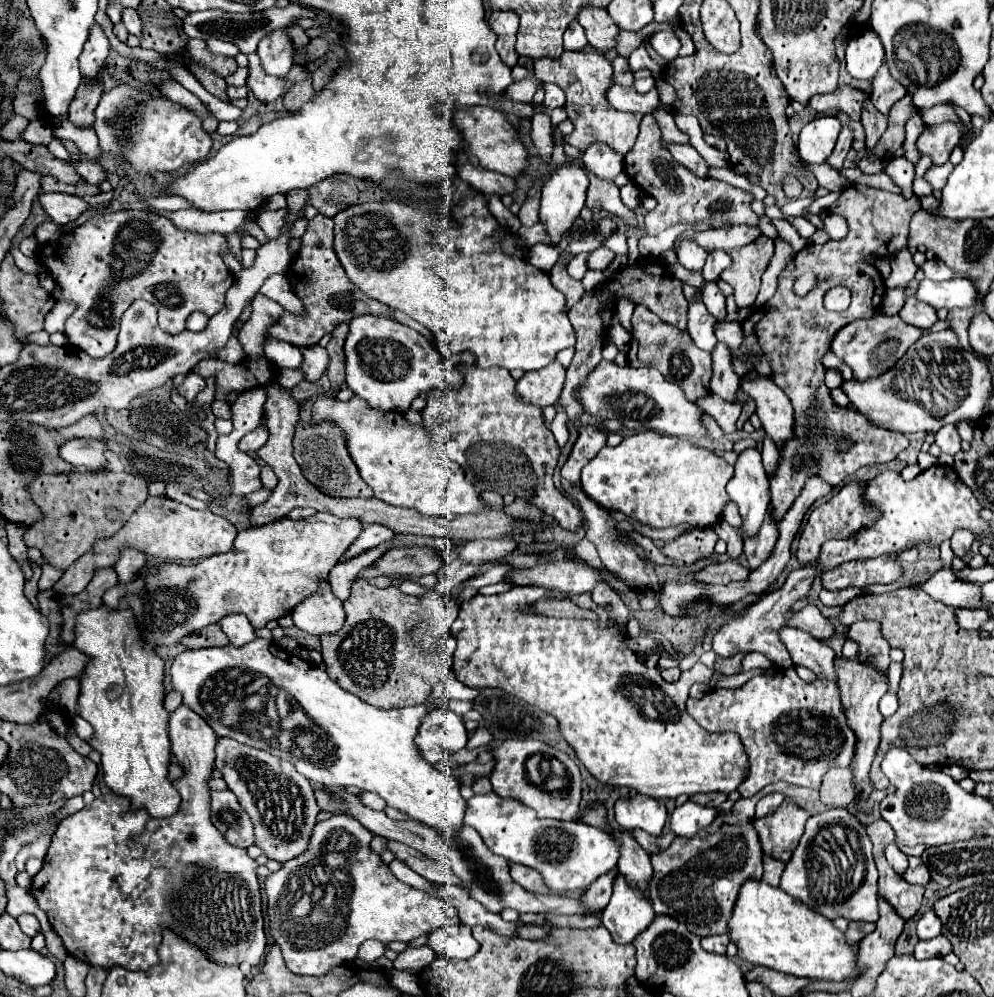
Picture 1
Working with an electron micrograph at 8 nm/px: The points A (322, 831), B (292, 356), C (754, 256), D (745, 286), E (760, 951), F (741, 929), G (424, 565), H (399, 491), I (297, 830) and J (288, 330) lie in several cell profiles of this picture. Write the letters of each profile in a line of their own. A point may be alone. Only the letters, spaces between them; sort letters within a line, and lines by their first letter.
A
B
C D
E F
G
H
I
J

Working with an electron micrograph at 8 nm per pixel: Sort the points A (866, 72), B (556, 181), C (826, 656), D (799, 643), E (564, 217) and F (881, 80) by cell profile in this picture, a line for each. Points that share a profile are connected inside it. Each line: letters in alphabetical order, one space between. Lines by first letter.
A
B E
C D
F

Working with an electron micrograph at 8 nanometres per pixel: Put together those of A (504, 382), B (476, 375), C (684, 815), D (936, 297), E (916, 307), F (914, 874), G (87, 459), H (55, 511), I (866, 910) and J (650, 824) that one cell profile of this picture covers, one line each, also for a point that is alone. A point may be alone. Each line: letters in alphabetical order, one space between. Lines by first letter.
A B
C
D
E
F
G
H
I
J

